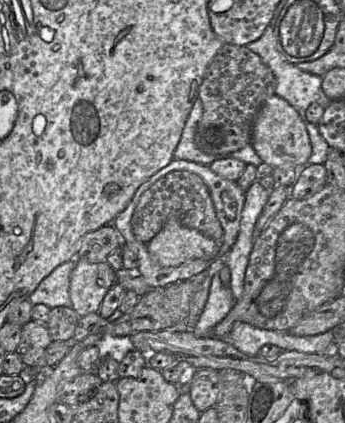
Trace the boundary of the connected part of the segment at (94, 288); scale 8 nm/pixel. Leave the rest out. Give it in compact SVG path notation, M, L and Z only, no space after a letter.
M76 259L70 276L72 308L80 317L97 313L107 292L115 285L119 273L106 261L91 263Z

